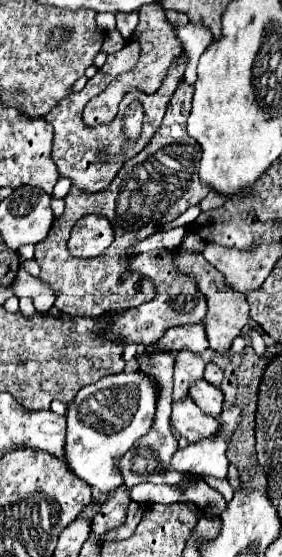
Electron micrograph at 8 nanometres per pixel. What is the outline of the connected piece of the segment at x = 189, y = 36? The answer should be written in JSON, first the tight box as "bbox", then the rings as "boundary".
{"bbox":[175,24,213,84],"boundary":[[[187,24],[187,26],[175,26],[179,40],[183,40],[183,50],[187,52],[187,68],[185,68],[185,80],[195,84],[197,80],[197,62],[201,58],[201,52],[213,42],[211,32],[201,24]]]}

